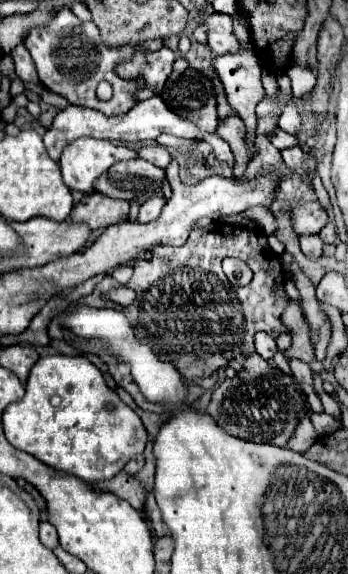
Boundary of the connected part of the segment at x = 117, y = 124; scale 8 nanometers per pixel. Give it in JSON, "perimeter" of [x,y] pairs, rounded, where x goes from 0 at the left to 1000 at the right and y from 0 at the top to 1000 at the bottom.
{"perimeter":[[[443,166],[420,176],[402,176],[391,179],[368,197],[356,200],[333,200],[333,204],[305,204],[282,193],[264,193],[264,190],[241,190],[241,186],[218,186],[218,183],[195,183],[190,190],[178,190],[149,221],[132,228],[126,235],[126,253],[132,253],[132,263],[144,270],[149,280],[167,280],[172,270],[178,270],[178,260],[190,249],[224,242],[224,239],[276,239],[276,242],[339,242],[339,246],[368,246],[368,249],[391,249],[391,246],[443,246],[460,232],[489,232],[500,239],[523,239],[523,242],[552,242],[552,246],[592,246],[615,256],[615,263],[626,267],[632,277],[644,277],[655,284],[658,291],[670,294],[672,277],[661,260],[661,253],[632,242],[621,232],[592,232],[592,228],[575,228],[569,218],[557,218],[552,211],[506,200],[471,176],[466,169]]]}

